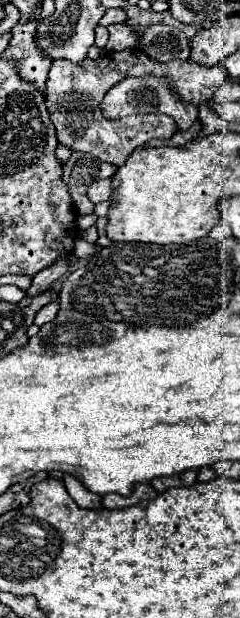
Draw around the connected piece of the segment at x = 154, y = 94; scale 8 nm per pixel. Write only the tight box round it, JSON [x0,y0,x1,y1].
[101,74,199,132]

